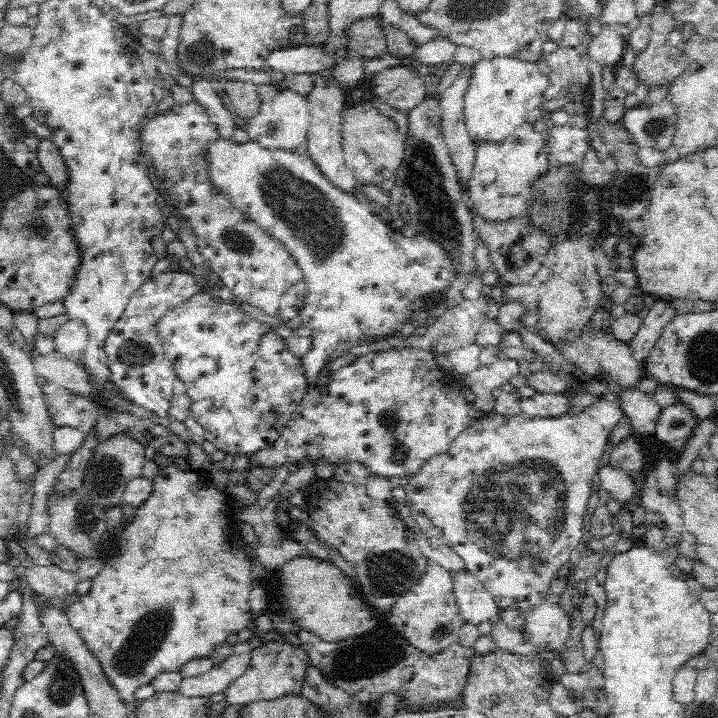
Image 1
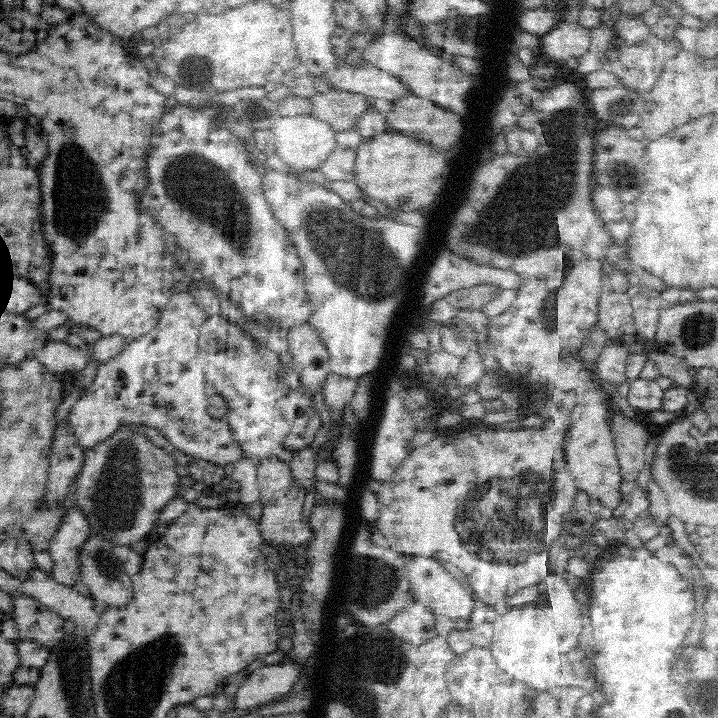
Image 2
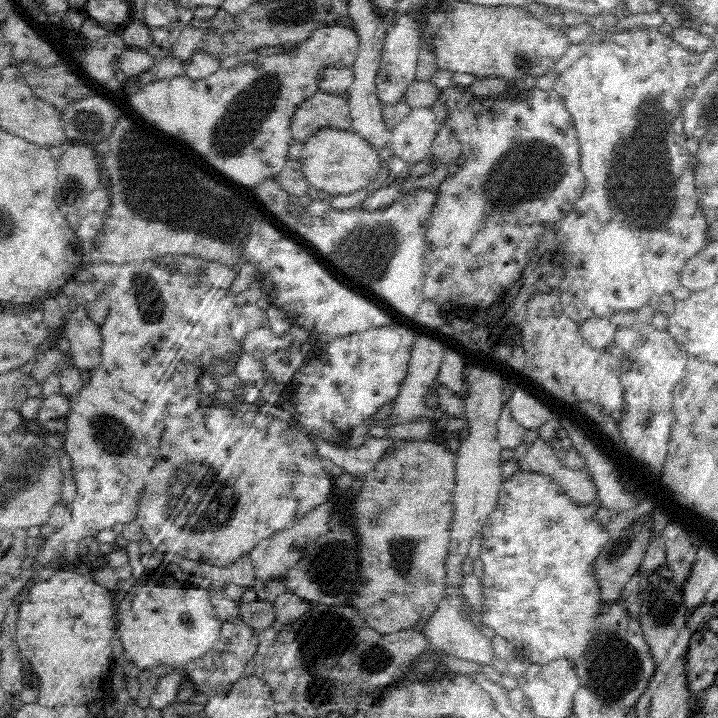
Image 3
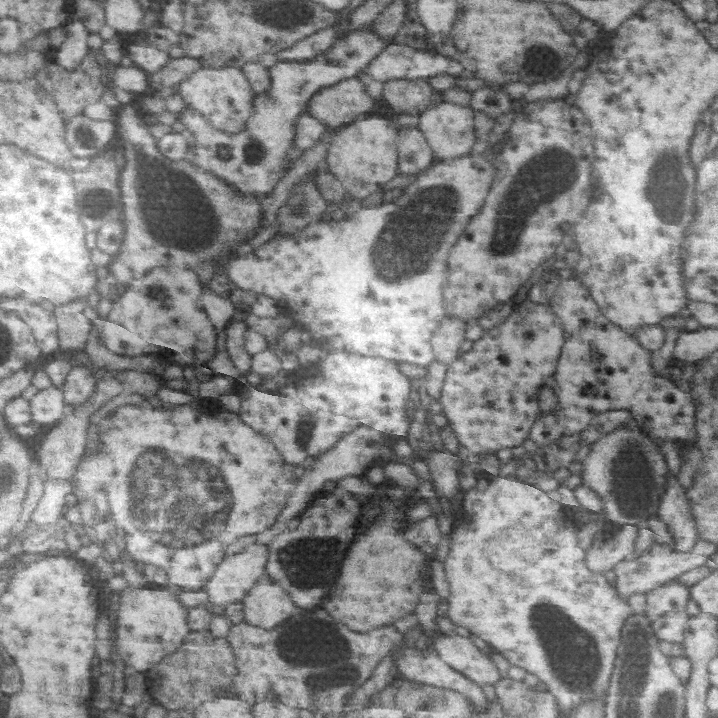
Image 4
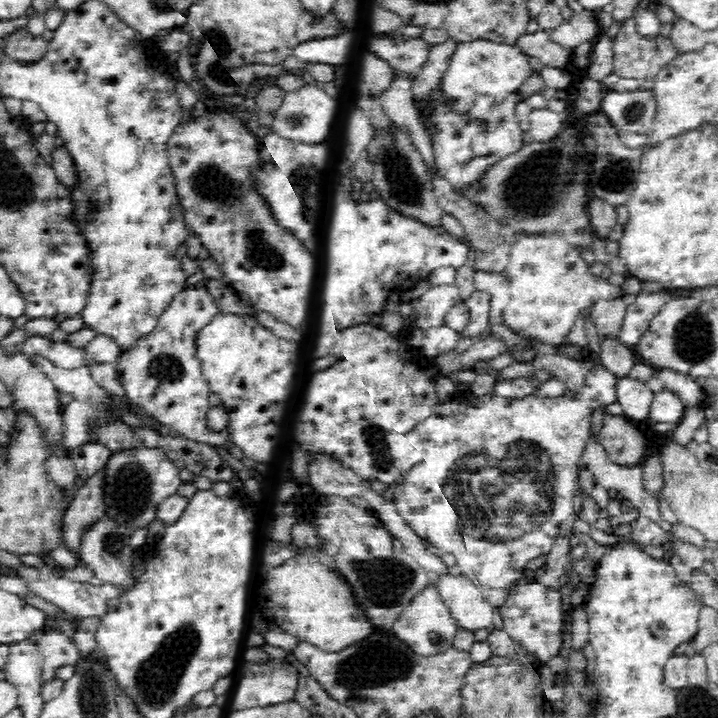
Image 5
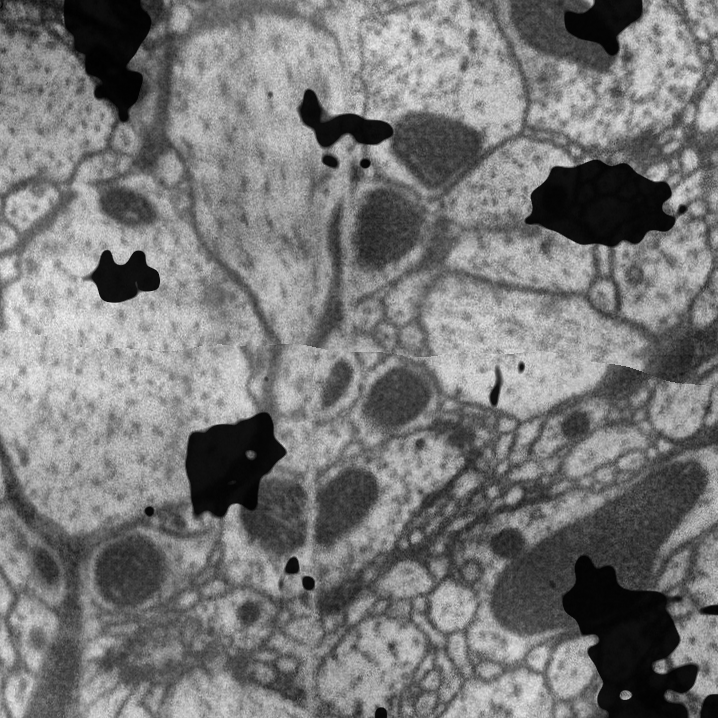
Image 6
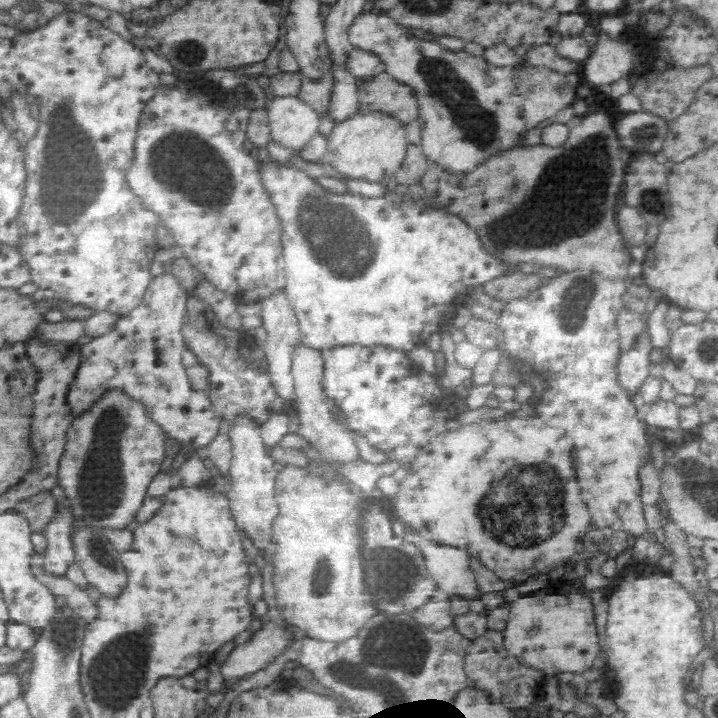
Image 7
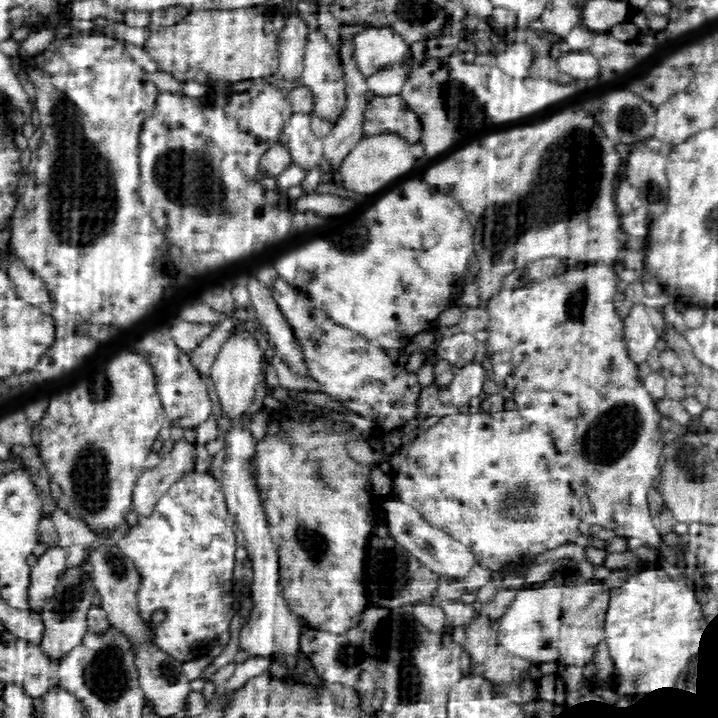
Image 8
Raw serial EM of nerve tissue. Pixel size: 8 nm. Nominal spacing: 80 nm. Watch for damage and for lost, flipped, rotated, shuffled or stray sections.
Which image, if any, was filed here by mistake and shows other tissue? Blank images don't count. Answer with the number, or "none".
6

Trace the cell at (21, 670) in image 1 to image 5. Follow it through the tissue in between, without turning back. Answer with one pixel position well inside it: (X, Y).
(58, 650)

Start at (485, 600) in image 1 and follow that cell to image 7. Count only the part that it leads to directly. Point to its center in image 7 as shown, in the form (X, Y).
(450, 567)

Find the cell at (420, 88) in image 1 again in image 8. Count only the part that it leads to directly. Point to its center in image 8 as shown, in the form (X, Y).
(385, 115)

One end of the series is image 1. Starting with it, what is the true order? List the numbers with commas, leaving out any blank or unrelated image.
1, 5, 4, 2, 7, 3, 8

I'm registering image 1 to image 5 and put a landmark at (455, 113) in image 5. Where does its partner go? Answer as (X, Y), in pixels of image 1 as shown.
(482, 130)

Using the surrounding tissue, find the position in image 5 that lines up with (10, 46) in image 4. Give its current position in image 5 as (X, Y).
(708, 23)

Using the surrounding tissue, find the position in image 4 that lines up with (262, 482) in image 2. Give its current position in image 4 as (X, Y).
(500, 467)

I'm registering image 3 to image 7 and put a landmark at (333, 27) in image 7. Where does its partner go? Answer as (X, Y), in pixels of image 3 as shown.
(375, 38)

